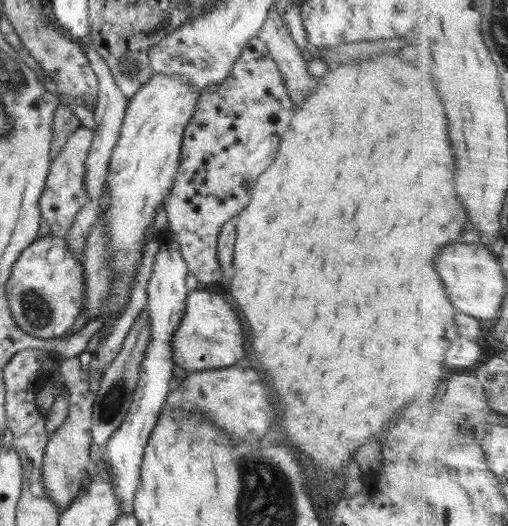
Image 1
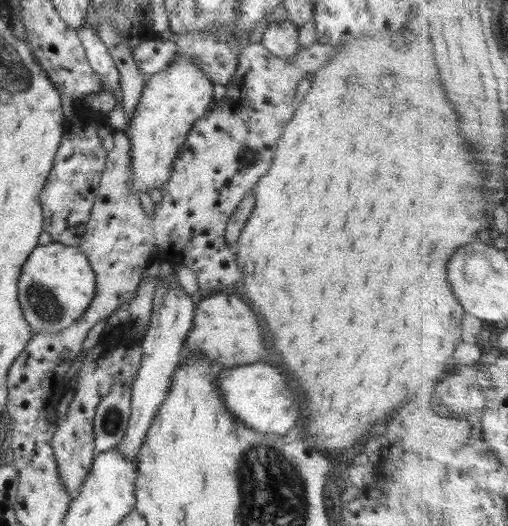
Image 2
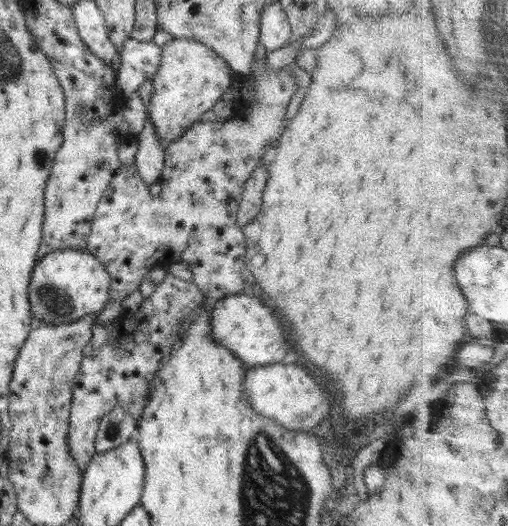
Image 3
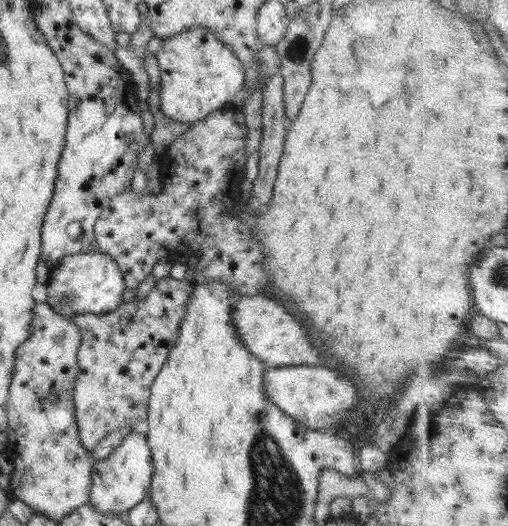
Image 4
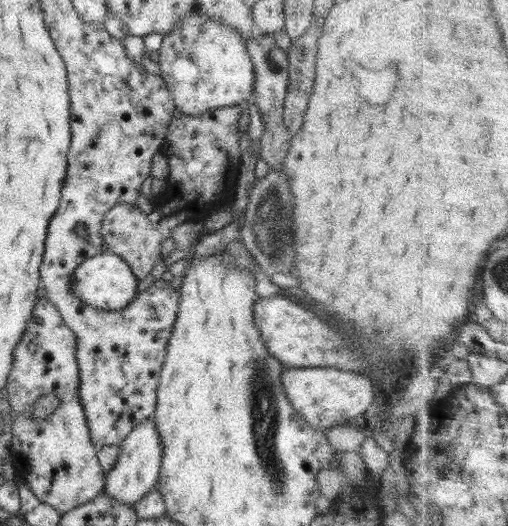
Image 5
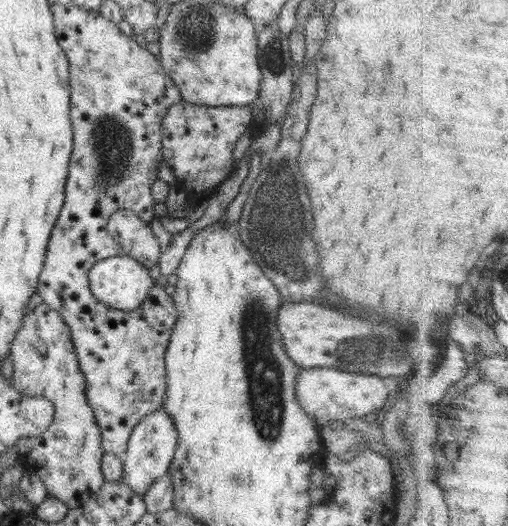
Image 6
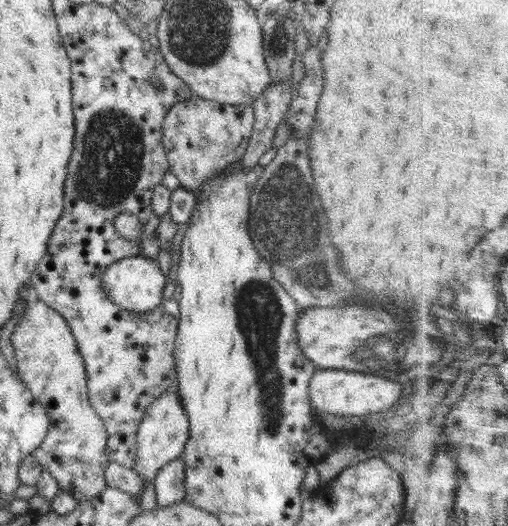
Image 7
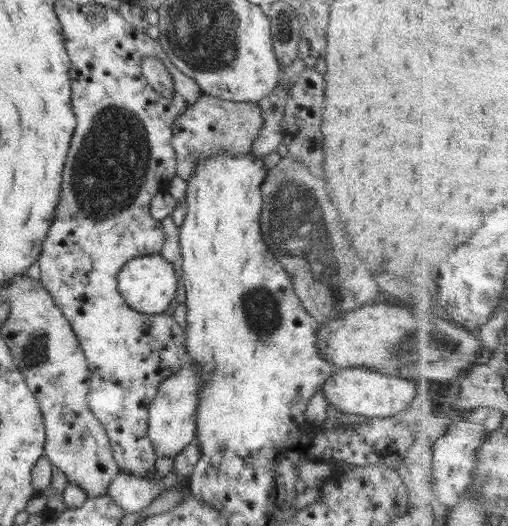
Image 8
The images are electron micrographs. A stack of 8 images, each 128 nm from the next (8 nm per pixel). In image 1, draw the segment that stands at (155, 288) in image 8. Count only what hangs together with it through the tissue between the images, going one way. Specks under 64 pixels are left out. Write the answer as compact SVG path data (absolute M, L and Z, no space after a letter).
M48 234L38 238L20 253L6 282L6 299L14 321L22 331L36 338L58 338L76 324L82 310L85 274L67 240Z

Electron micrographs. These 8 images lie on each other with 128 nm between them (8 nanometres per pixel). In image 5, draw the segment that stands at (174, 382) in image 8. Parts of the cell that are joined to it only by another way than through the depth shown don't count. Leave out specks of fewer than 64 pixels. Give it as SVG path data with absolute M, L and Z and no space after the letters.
M147 418L136 425L124 439L119 447L119 456L112 470L104 474L104 492L116 501L136 504L144 495L148 494L158 485L160 478L160 466L162 464L162 454L164 454L162 437L156 429L154 418Z

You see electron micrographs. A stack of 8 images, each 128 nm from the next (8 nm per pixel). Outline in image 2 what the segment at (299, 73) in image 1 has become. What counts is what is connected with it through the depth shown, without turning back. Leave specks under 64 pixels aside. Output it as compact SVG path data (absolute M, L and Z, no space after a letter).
M274 19L262 36L261 43L274 56L290 59L298 51L298 31L295 24L288 19Z

